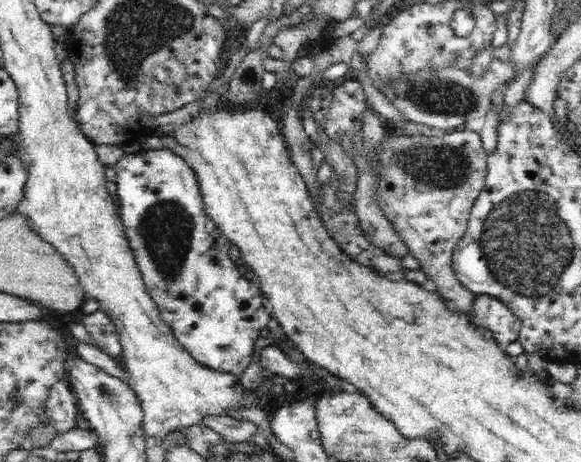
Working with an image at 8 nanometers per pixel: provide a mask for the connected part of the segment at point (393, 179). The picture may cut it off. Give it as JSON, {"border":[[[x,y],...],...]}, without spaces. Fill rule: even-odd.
{"border":[[[388,126],[377,148],[375,205],[383,211],[393,231],[409,249],[425,273],[429,288],[437,291],[445,309],[474,323],[475,294],[465,287],[453,269],[455,246],[467,229],[469,214],[484,185],[488,155],[479,134],[472,130],[451,130],[434,135],[406,135]]]}

